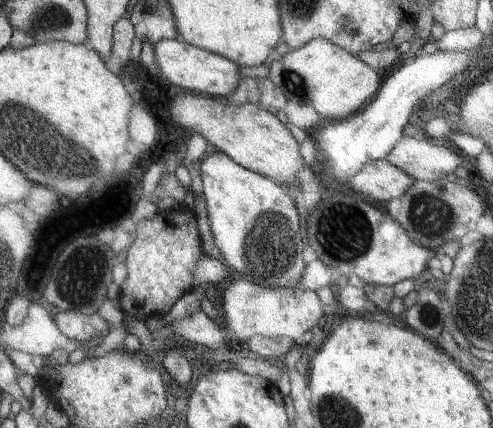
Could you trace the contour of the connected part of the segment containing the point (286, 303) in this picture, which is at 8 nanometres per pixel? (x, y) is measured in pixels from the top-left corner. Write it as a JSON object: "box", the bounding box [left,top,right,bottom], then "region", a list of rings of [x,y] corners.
{"box":[221,282,323,348],"region":[[[233,282],[231,286],[223,286],[221,292],[221,308],[223,308],[223,322],[229,340],[243,348],[243,344],[253,336],[265,338],[291,338],[293,342],[303,336],[303,332],[317,326],[319,318],[323,316],[321,302],[315,292],[305,292],[295,288],[271,288],[259,282]]]}

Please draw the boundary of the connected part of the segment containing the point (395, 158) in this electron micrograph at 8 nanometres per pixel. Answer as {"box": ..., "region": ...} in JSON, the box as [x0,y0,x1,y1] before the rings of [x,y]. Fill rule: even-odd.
{"box":[383,136,461,182],"region":[[[405,136],[383,160],[407,172],[417,182],[435,182],[441,174],[451,174],[461,162],[459,156],[445,146],[419,142]]]}

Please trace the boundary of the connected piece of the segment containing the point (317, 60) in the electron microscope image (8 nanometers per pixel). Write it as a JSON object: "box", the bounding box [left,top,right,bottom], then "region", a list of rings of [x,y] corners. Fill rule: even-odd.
{"box":[267,38,379,122],"region":[[[315,38],[303,48],[291,50],[283,54],[281,58],[273,60],[269,64],[269,76],[267,76],[287,98],[291,104],[307,104],[315,108],[325,122],[335,118],[349,118],[357,114],[357,110],[369,102],[373,94],[377,94],[379,76],[373,68],[365,66],[355,54],[349,54],[341,46]]]}

